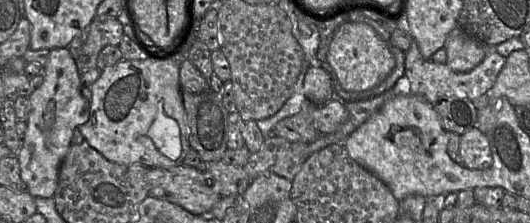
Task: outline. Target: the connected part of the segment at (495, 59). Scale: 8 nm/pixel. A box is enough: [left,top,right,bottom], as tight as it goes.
[405,40,506,103]

